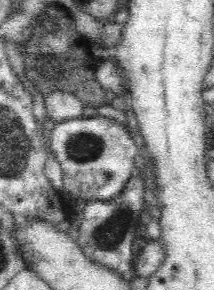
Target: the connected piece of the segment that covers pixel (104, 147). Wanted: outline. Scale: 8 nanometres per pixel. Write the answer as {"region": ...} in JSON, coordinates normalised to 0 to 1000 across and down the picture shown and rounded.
{"region":[[[463,397],[262,424],[229,490],[248,538],[299,600],[294,652],[346,686],[402,693],[514,690],[556,669],[579,634],[621,607],[617,579],[650,528],[579,434]]]}

